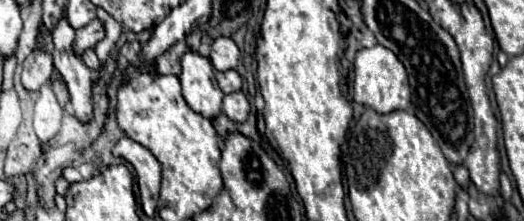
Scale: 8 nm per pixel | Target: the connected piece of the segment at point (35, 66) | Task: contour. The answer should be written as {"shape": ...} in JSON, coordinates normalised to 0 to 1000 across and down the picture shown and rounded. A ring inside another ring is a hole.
{"shape":[[[90,149],[82,167],[82,204],[74,222],[63,222],[63,240],[44,285],[40,376],[52,412],[74,412],[94,367],[101,330],[97,240],[101,240],[101,186],[97,158]]]}

